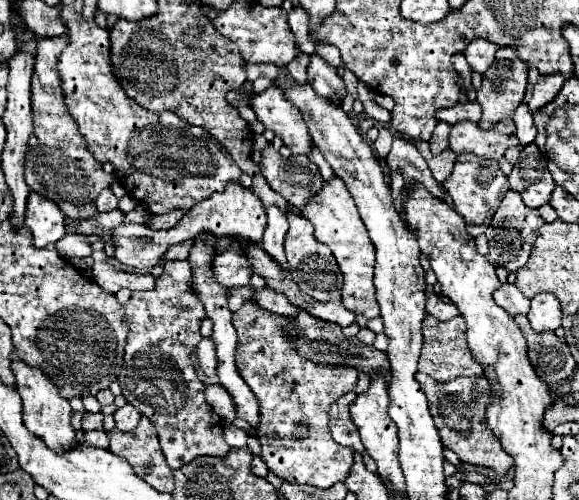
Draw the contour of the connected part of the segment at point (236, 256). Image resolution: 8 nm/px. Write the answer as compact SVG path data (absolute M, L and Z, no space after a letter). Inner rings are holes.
M231 246L213 260L211 274L221 286L229 288L229 286L247 286L253 270L247 258L235 246Z

